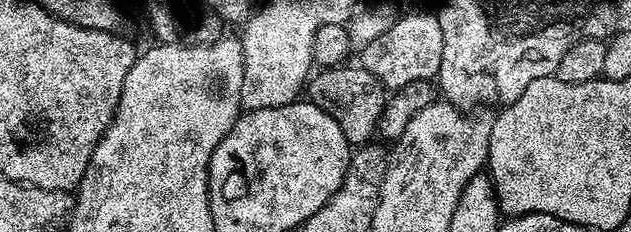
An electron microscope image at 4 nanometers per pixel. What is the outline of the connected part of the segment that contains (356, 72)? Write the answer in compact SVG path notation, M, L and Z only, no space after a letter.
M362 66L347 67L316 71L305 85L305 96L310 103L325 110L325 114L329 114L329 118L333 118L337 126L341 126L341 134L345 134L348 144L362 146L376 135L389 92L381 81L373 78L373 74L369 74L369 70L365 70Z

